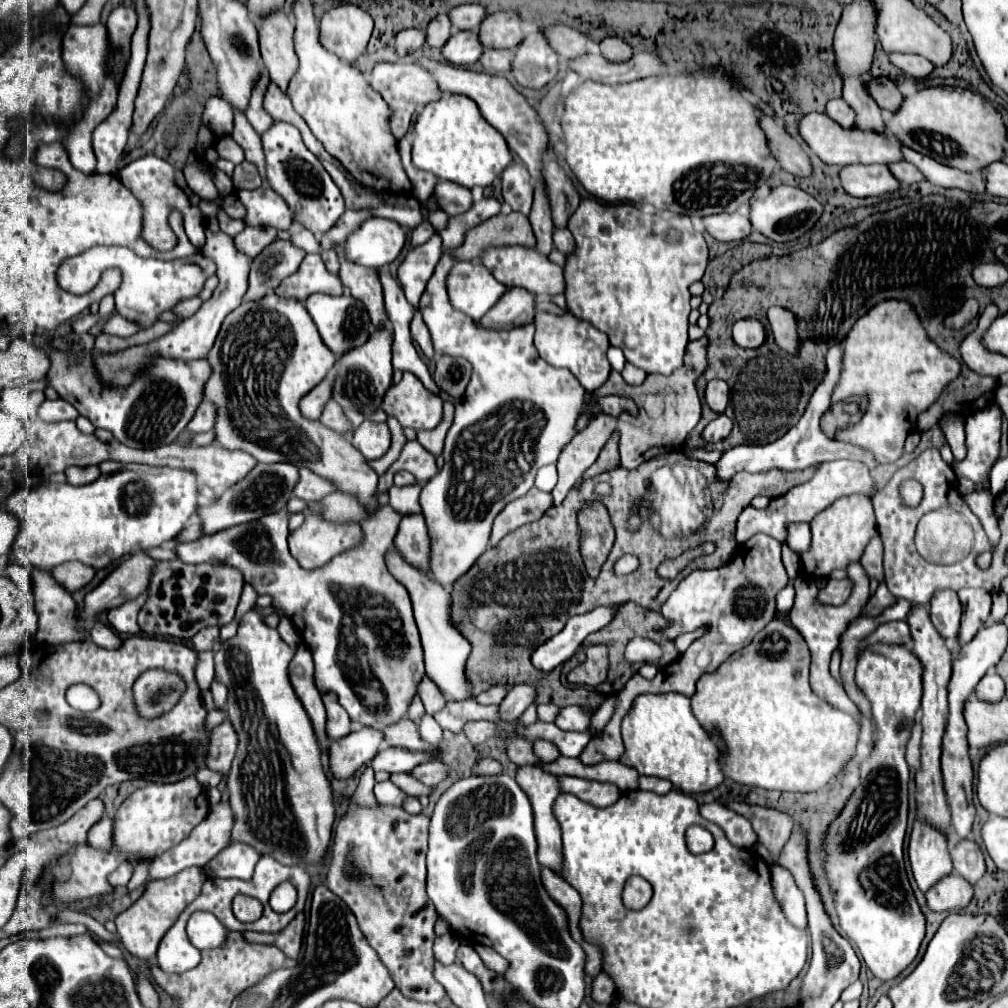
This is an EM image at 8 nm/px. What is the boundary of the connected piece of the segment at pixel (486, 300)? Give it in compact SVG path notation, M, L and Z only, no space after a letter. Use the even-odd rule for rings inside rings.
M456 261L448 273L446 287L452 307L474 321L484 317L506 291L480 261Z

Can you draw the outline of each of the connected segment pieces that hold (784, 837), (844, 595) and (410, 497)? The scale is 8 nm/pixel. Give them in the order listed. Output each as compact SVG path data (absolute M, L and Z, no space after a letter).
M728 803L732 811L746 817L754 833L758 835L758 841L764 843L772 853L780 853L784 843L788 841L788 835L792 831L792 817L778 809L768 809L760 805L748 805L748 803Z
M850 577L842 581L830 581L828 587L820 591L818 599L820 603L826 603L826 605L842 605L848 599L848 591L852 593L852 589L854 589L854 583L850 581Z
M414 483L414 485L408 485L408 487L390 487L390 505L402 513L402 515L408 515L408 513L420 513L420 505L418 505L418 495L422 491L422 485L420 483Z

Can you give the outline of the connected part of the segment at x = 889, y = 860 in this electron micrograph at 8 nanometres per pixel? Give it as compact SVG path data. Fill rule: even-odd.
M876 643L874 647L866 647L862 651L856 667L856 683L872 703L876 721L876 745L870 757L860 765L860 787L848 799L842 815L832 823L828 831L826 871L836 893L836 909L846 937L854 941L874 977L884 983L896 979L916 959L920 943L926 935L926 919L910 887L902 853L908 819L908 765L904 753L910 739L910 727L922 699L922 663L908 647Z

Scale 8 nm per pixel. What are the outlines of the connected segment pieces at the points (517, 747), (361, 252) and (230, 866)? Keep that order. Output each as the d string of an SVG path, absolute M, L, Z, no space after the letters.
M516 735L510 737L508 741L508 757L512 763L516 765L524 765L524 763L538 763L540 759L534 755L532 751L532 743L530 741L524 741L524 739L518 739Z
M372 217L348 237L346 255L348 259L360 265L376 269L392 263L400 255L404 245L406 231L400 223L382 217Z
M244 843L228 845L224 851L220 851L206 867L208 877L236 877L242 881L250 881L254 873L254 865L260 859L252 847Z

